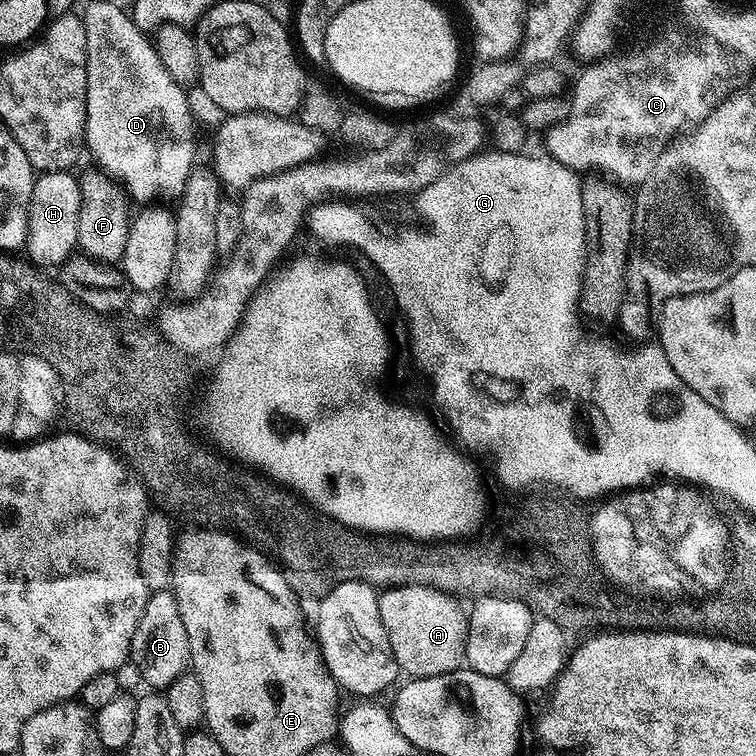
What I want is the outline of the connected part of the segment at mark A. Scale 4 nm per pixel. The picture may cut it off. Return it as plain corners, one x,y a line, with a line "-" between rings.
407,584
384,588
379,598
378,614
382,614
392,656
405,677
437,676
465,667
468,612
457,597
431,586

